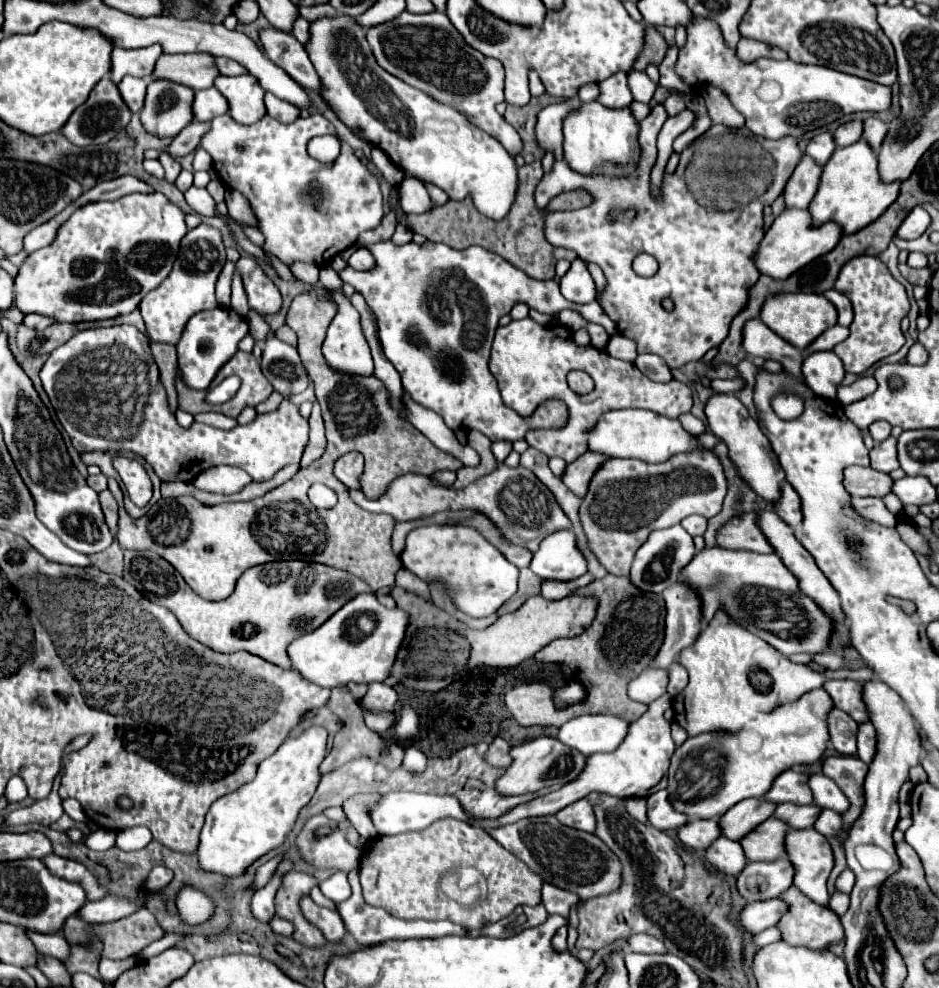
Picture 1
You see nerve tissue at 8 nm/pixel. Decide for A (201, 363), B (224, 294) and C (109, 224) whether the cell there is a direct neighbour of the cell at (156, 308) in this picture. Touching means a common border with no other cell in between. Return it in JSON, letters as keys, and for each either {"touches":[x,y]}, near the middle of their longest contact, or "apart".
{"A":{"touches":[190,317]},"B":{"touches":[215,284]},"C":{"touches":[168,273]}}

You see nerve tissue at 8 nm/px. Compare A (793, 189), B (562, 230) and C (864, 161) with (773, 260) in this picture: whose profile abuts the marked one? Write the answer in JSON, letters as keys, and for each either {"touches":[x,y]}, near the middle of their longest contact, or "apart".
{"A":{"touches":[797,208]},"B":{"touches":[756,253]},"C":{"touches":[825,222]}}

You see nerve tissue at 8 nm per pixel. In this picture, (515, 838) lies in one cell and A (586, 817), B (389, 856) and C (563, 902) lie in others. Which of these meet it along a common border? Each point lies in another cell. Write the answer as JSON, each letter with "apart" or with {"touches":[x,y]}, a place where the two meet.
{"A":{"touches":[572,827]},"B":{"touches":[515,856]},"C":{"touches":[565,888]}}

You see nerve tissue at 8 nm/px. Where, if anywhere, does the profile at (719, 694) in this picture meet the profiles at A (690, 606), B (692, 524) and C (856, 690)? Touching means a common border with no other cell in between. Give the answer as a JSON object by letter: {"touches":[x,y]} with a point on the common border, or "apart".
{"A":{"touches":[691,644]},"B":"apart","C":{"touches":[841,678]}}

